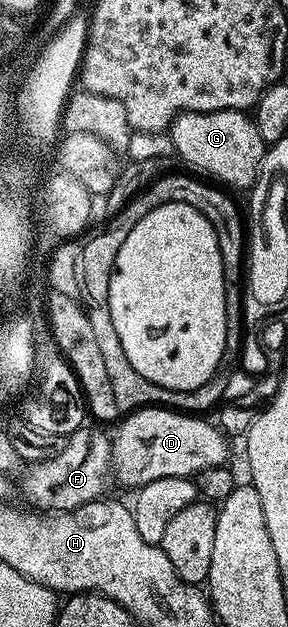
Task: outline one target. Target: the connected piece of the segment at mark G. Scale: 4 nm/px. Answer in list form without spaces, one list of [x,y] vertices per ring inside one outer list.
[[[217,110],[216,112],[180,112],[171,122],[169,135],[174,148],[174,155],[180,161],[192,164],[194,171],[199,174],[208,172],[216,176],[220,185],[232,184],[235,188],[250,189],[258,177],[259,166],[263,160],[265,145],[257,130],[254,119],[246,111]]]

